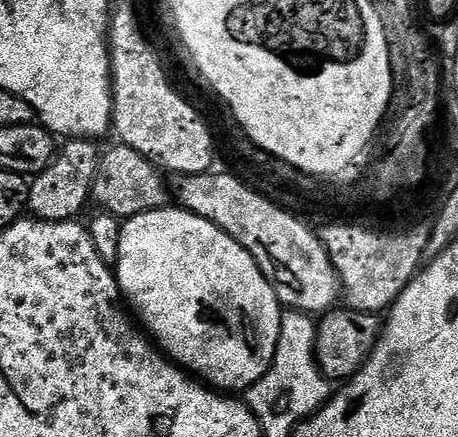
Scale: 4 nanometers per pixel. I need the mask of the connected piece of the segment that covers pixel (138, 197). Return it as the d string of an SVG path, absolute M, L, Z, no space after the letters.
M114 143L107 153L105 150L98 158L98 170L92 190L93 204L98 204L99 210L119 219L129 219L137 213L161 209L168 201L168 185L164 177L162 181L161 176L163 174L147 157L141 157L136 151L132 151L132 147Z

